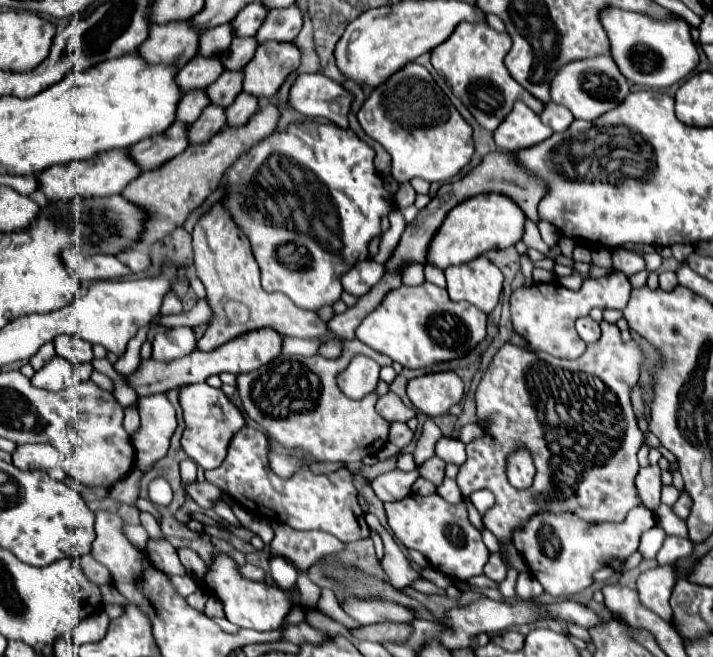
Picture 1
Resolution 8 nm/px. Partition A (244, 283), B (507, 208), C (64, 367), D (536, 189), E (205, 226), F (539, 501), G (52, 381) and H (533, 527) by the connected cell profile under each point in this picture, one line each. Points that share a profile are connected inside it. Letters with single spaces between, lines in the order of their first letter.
A E
B
C G
D
F
H

